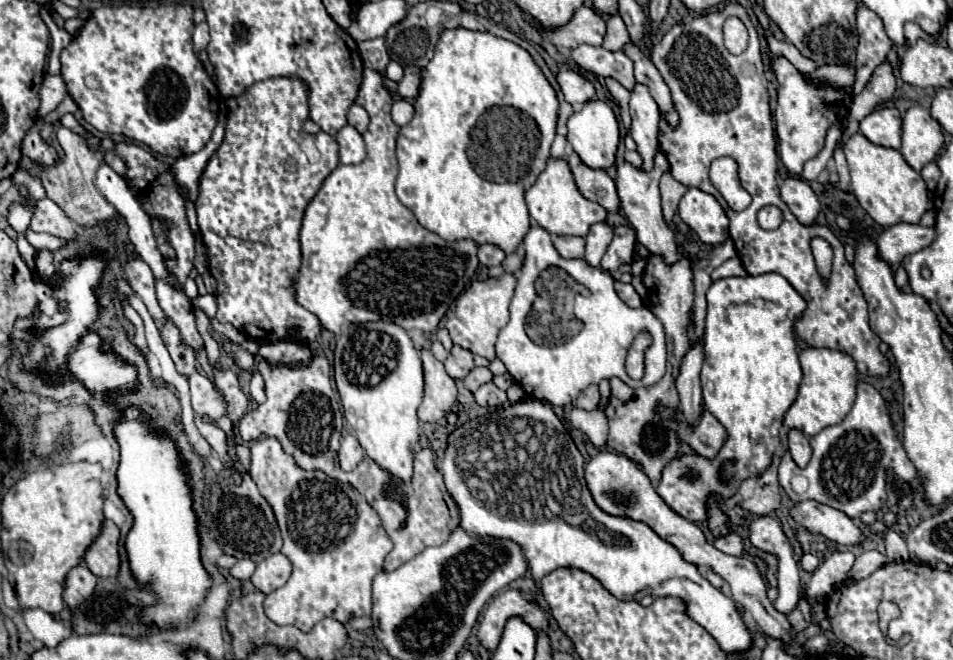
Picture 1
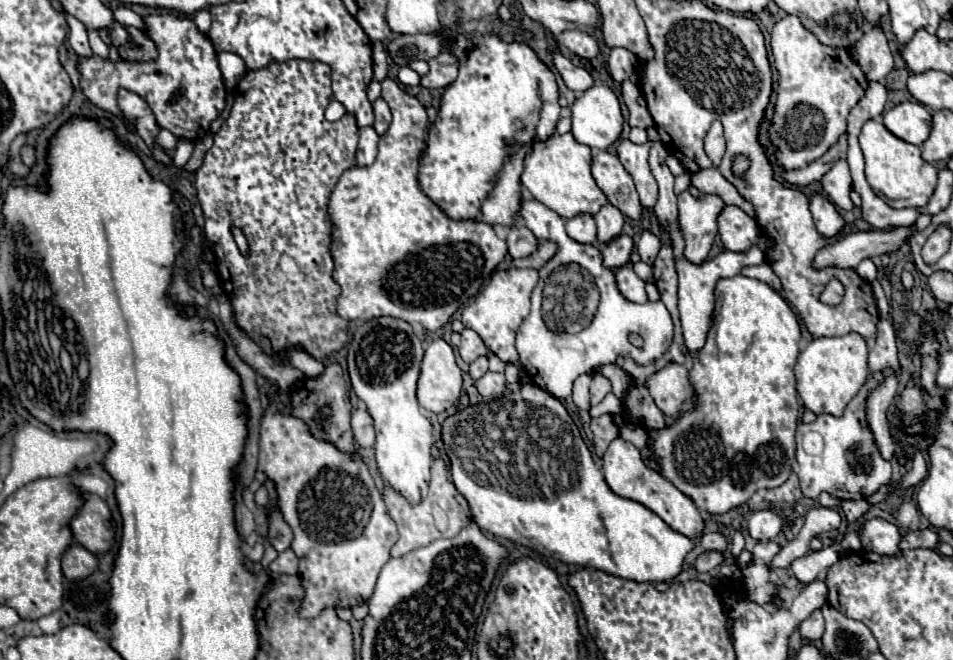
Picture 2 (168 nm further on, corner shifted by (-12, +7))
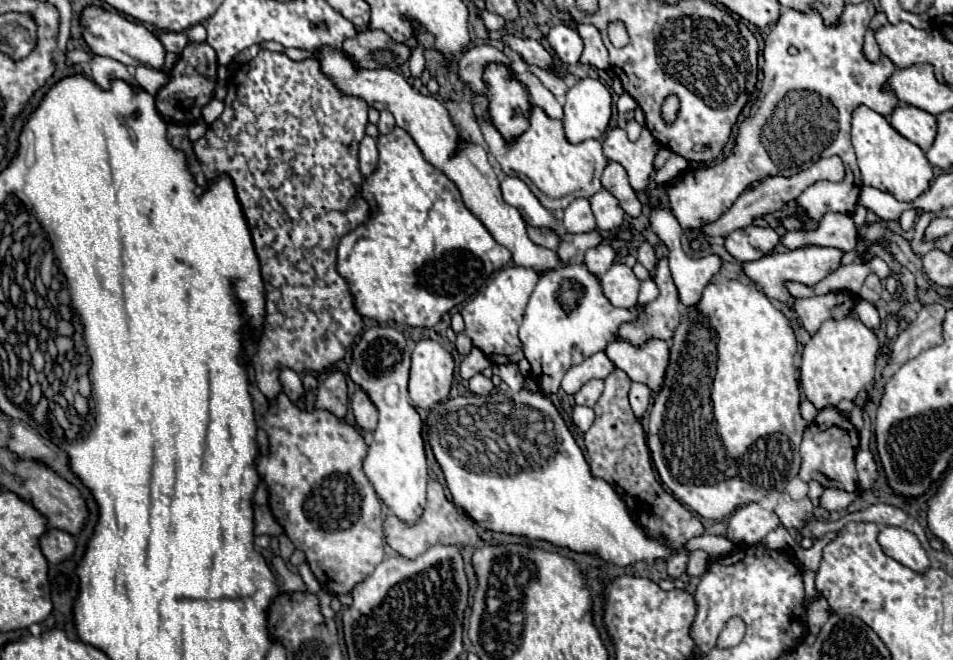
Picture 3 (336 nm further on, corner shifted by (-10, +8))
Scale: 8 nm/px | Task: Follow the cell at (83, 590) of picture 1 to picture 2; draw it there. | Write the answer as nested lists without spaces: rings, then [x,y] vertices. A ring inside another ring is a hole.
[[[72,544],[70,550],[62,558],[64,576],[70,582],[78,582],[78,580],[88,578],[96,568],[98,568],[96,556],[92,552],[88,552],[86,548],[82,548],[80,544]]]

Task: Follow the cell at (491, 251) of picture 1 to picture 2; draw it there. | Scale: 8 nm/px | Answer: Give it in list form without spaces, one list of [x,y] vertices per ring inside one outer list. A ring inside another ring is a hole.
[[[514,226],[506,238],[506,244],[512,258],[526,258],[536,250],[538,240],[526,226]]]

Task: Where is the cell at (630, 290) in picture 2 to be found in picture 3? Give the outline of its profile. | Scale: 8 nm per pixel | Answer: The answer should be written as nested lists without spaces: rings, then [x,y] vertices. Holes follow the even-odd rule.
[[[614,263],[602,277],[600,277],[600,287],[604,297],[614,305],[614,307],[626,307],[630,309],[636,305],[638,297],[638,287],[640,281],[632,273],[630,267],[624,263]]]

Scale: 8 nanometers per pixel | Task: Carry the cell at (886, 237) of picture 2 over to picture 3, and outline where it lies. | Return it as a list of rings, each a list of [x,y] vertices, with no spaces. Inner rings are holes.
[[[804,247],[804,249],[794,249],[794,251],[778,251],[774,255],[766,255],[758,261],[752,263],[744,263],[742,265],[742,273],[756,285],[760,287],[760,291],[774,301],[786,303],[788,307],[794,307],[796,297],[792,297],[786,289],[786,281],[796,281],[796,283],[804,283],[808,287],[814,287],[818,281],[822,281],[828,273],[836,271],[840,267],[840,257],[842,251],[834,249],[834,247]]]

